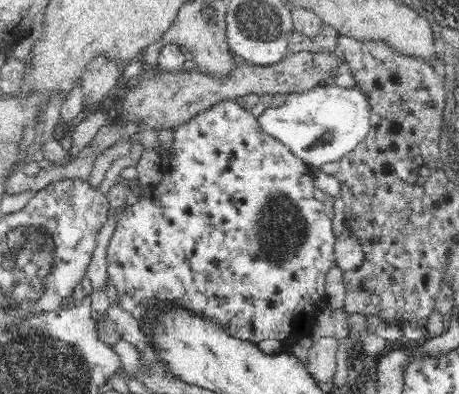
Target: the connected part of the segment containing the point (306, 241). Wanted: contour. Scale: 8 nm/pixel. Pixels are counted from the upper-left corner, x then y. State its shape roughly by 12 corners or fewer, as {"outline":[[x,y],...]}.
{"outline":[[226,98],[175,129],[107,275],[292,339],[337,236],[310,168]]}

